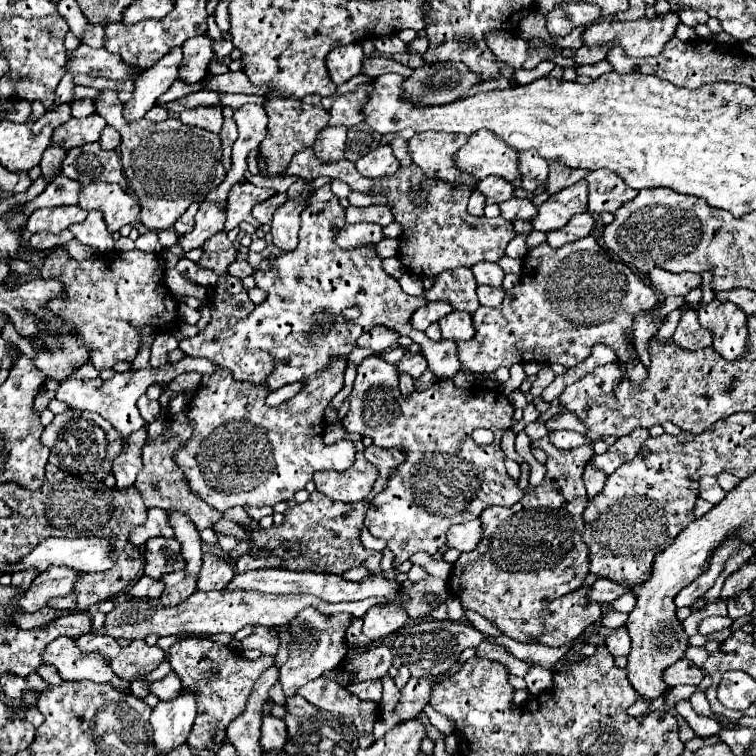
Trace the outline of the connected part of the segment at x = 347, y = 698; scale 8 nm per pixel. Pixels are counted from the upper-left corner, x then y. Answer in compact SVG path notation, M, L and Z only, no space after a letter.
M326 677L306 683L304 687L298 689L298 695L302 695L306 701L310 701L318 709L348 717L359 731L359 747L370 747L374 743L372 725L378 717L376 703L358 699L346 687L342 687L334 679L326 679Z

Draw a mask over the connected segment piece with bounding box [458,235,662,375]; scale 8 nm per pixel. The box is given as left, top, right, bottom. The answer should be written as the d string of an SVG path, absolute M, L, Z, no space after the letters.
M588 235L564 247L550 247L540 243L524 255L524 265L520 273L520 283L506 291L500 307L480 307L474 315L474 337L468 341L458 341L458 359L462 367L474 375L492 375L500 365L512 367L514 363L536 361L542 365L560 363L564 367L574 367L584 361L592 347L602 343L610 347L620 363L640 363L640 357L632 339L634 319L640 315L650 315L660 311L660 297L656 291L636 275L628 265L616 261L608 251L604 251L598 241Z

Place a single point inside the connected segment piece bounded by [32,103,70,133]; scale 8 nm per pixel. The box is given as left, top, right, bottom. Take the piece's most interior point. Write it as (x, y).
(59, 116)

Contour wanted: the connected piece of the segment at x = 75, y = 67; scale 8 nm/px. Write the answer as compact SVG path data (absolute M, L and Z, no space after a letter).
M80 45L74 51L68 69L72 71L72 75L96 71L100 77L114 81L136 81L144 73L144 69L126 63L118 53L110 53L106 49L94 49L88 45Z

